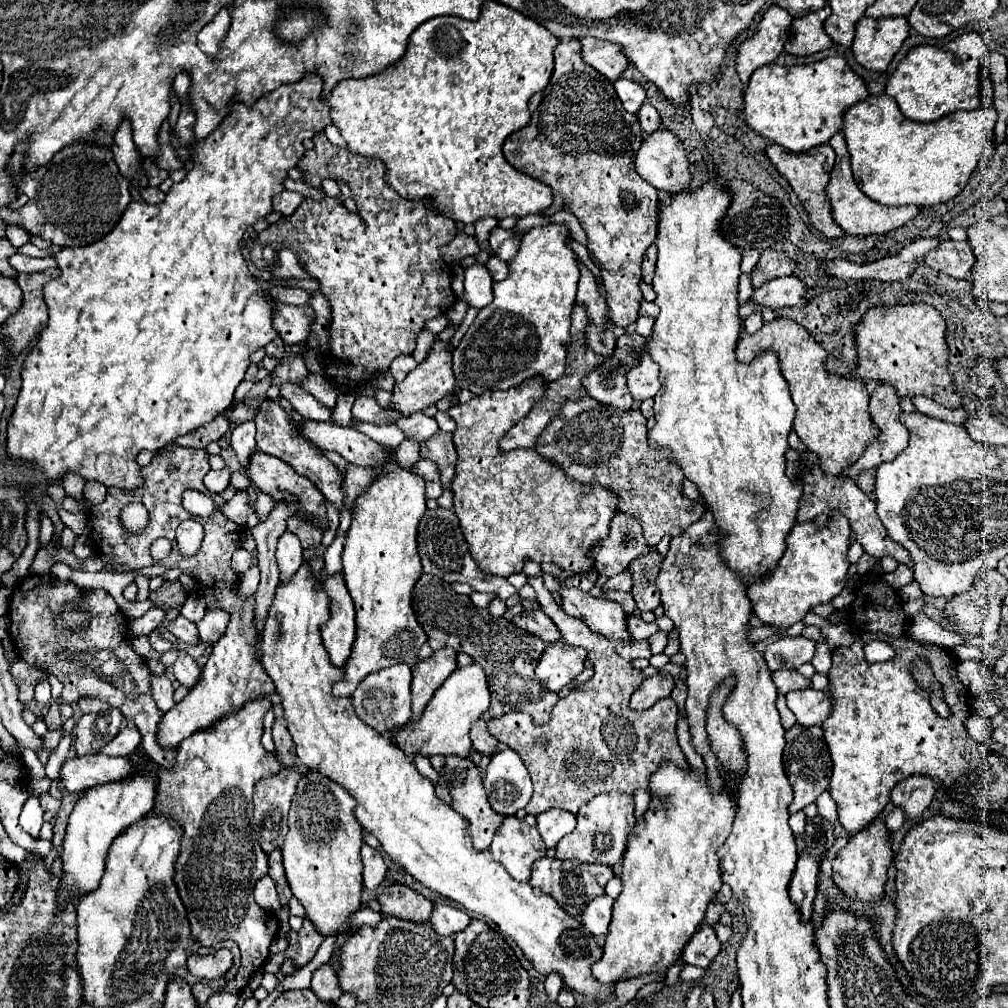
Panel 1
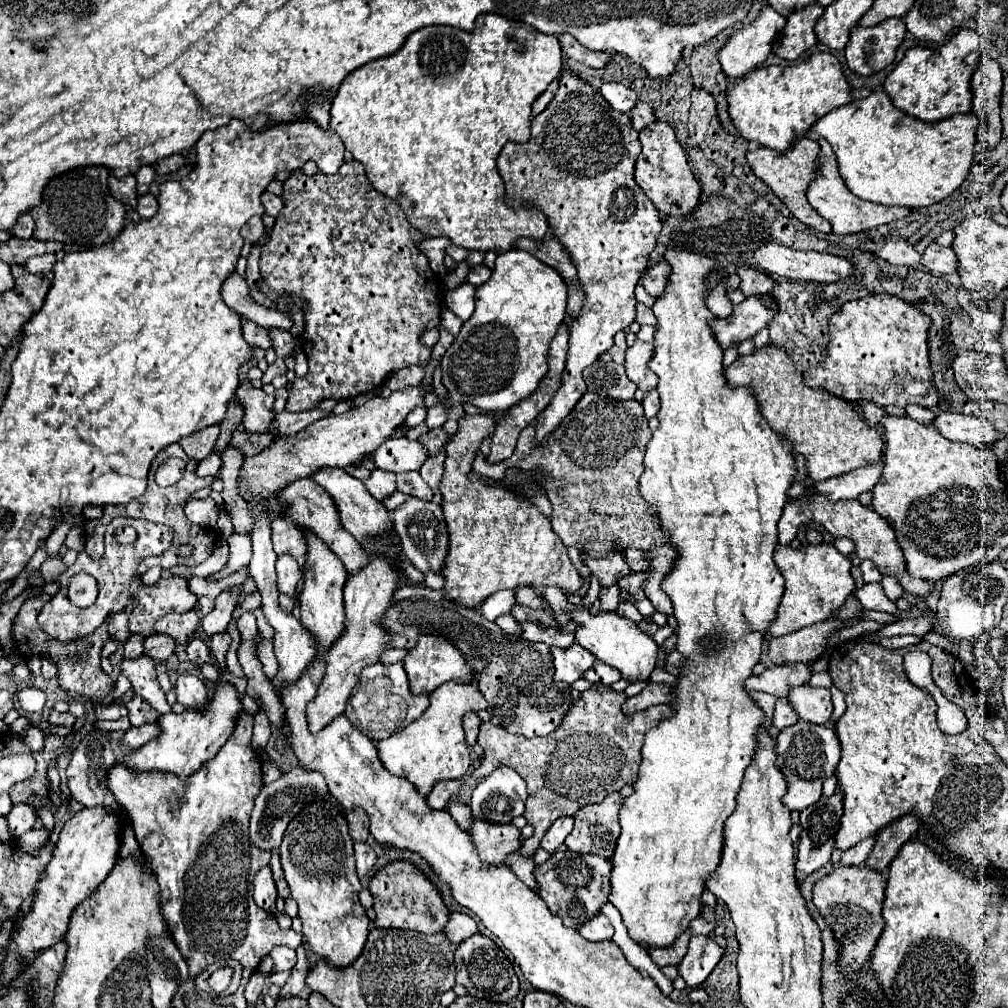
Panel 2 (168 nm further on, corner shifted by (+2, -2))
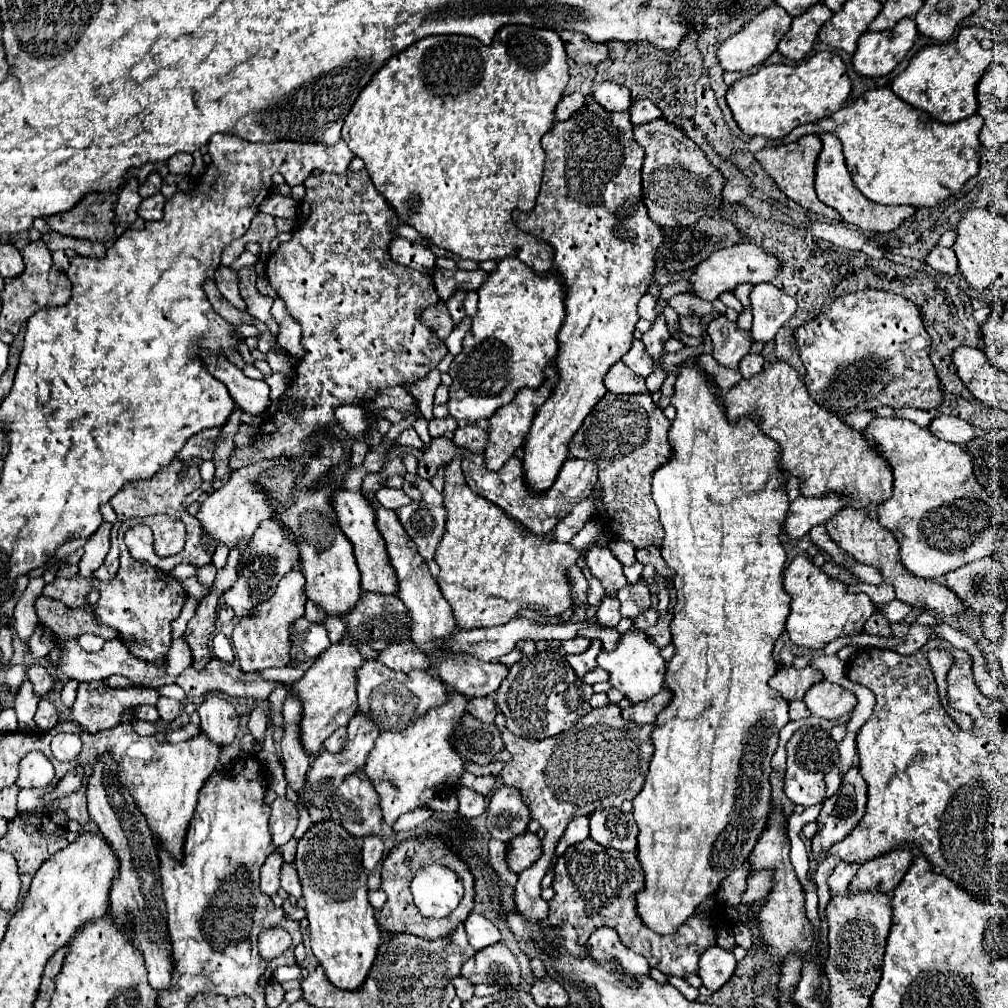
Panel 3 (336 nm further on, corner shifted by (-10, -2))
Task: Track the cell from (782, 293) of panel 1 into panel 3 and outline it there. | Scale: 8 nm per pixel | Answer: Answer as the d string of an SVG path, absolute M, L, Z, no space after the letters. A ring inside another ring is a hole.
M724 314L708 324L708 334L714 344L714 358L728 368L738 368L738 362L750 352L754 344L752 334L740 330L738 324L730 322Z

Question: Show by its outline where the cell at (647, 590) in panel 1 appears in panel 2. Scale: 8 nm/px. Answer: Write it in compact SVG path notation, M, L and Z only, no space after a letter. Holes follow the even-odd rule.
M638 572L638 574L628 574L624 578L618 580L618 586L622 590L626 590L634 600L644 600L646 594L644 594L644 582L646 582L646 576L648 572Z

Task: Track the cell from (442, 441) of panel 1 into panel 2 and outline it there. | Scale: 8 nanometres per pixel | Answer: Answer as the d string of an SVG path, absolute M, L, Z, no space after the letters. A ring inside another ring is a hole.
M438 428L438 430L428 430L428 432L422 434L418 440L422 440L422 444L428 448L430 456L434 456L434 454L438 454L438 450L446 444L448 434L446 434L442 428Z

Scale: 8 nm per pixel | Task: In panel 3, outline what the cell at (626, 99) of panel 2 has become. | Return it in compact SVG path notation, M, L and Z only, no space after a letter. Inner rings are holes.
M604 82L604 84L594 86L592 98L610 112L626 112L632 106L630 90L626 86L618 86L614 82Z

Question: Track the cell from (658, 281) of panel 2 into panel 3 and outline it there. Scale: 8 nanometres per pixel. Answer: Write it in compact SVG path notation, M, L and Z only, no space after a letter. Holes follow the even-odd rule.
M680 292L680 294L674 294L668 304L676 310L678 316L684 316L684 314L698 314L698 316L704 316L704 314L710 314L712 312L712 304L690 294L690 292Z

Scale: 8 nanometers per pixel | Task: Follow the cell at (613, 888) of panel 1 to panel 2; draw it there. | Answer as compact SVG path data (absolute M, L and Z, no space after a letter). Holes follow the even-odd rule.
M608 902L608 904L604 904L602 906L602 914L604 916L608 916L608 920L610 920L610 924L614 926L614 938L612 938L612 942L624 952L624 956L626 956L626 960L636 968L636 970L640 970L640 972L646 972L650 978L654 978L656 980L656 984L658 984L658 988L662 990L662 994L670 994L674 988L672 988L672 982L662 974L662 970L660 970L660 966L658 964L654 964L652 962L652 958L650 958L650 954L648 954L648 950L646 948L642 948L642 946L638 946L630 936L628 936L628 932L626 932L626 926L622 924L622 918L620 918L620 914L618 914L618 910Z

